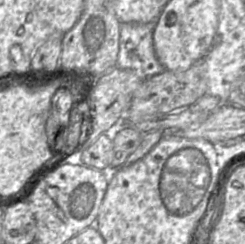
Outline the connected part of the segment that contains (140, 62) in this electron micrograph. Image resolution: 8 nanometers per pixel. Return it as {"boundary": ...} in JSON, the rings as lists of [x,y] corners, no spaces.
{"boundary":[[[121,23],[117,67],[133,70],[142,78],[165,70],[156,57],[153,43],[154,23]]]}

